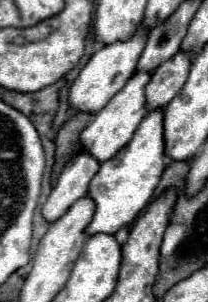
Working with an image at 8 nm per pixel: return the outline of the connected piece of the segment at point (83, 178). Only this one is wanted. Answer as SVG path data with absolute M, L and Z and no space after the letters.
M87 153L75 155L59 175L57 185L43 205L43 217L53 223L57 221L79 197L89 191L89 181L95 177L101 163Z

